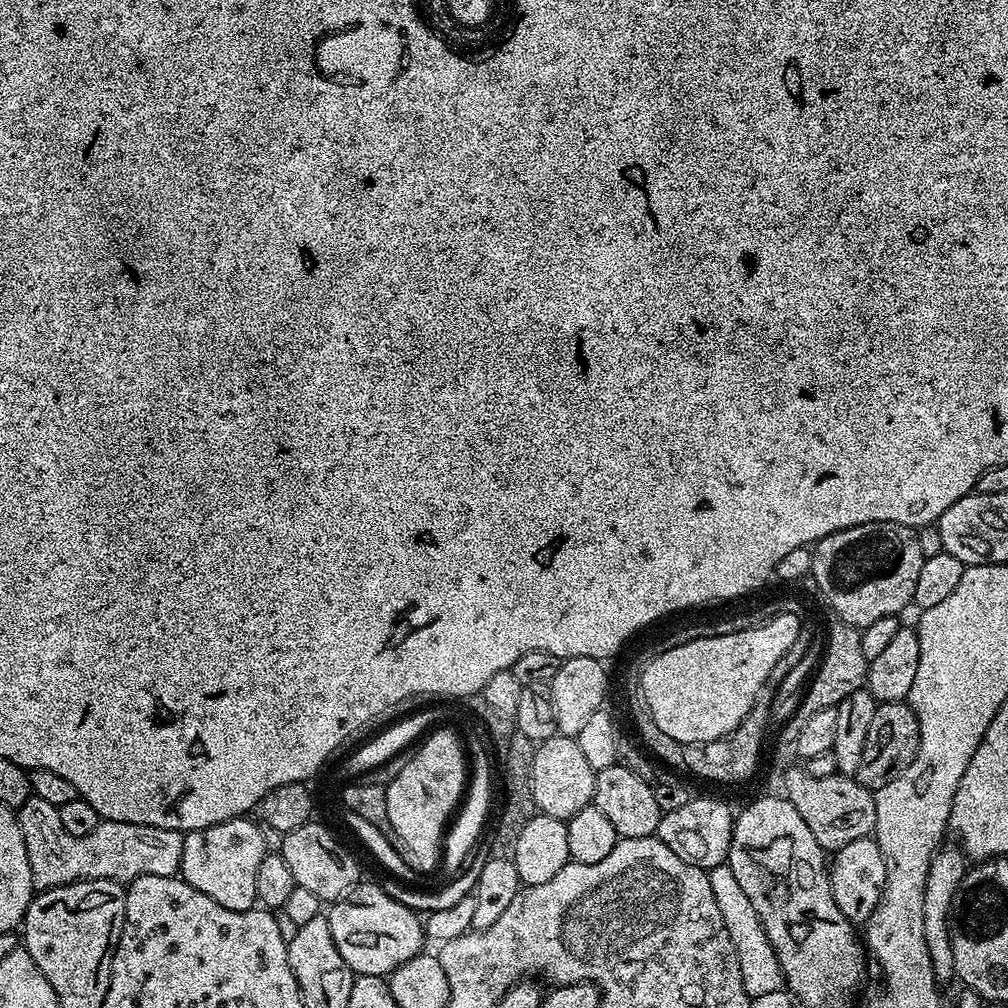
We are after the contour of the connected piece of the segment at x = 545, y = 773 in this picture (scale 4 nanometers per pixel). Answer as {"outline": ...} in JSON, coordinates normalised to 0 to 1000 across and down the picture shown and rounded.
{"outline":[[[555,728],[535,735],[529,750],[529,788],[533,803],[546,812],[563,815],[573,804],[587,797],[592,763],[581,756],[571,731]]]}

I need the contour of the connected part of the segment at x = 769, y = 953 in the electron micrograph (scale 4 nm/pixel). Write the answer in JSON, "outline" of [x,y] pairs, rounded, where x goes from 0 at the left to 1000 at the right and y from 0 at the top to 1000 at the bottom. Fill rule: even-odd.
{"outline":[[[716,856],[711,861],[701,862],[701,867],[704,871],[704,883],[716,906],[716,915],[720,915],[720,927],[724,927],[724,935],[728,935],[732,962],[736,962],[736,978],[740,978],[740,986],[743,990],[756,990],[756,986],[779,983],[778,967],[768,946],[768,938],[764,931],[760,931],[760,923],[756,919],[754,908],[744,896],[744,891],[740,891],[736,879],[732,879],[728,863],[724,863],[721,856]]]}

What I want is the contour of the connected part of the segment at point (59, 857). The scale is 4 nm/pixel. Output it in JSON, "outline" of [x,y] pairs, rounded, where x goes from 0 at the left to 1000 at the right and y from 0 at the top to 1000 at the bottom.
{"outline":[[[31,790],[18,803],[18,813],[36,883],[75,877],[78,873],[130,875],[138,869],[173,869],[179,863],[184,826],[171,821],[104,813],[89,827],[74,829],[63,821],[58,802],[37,790]]]}

